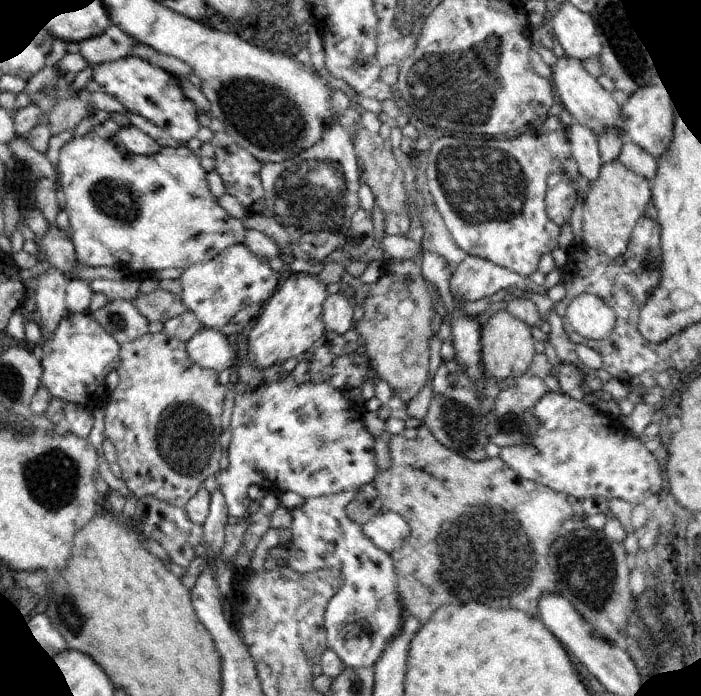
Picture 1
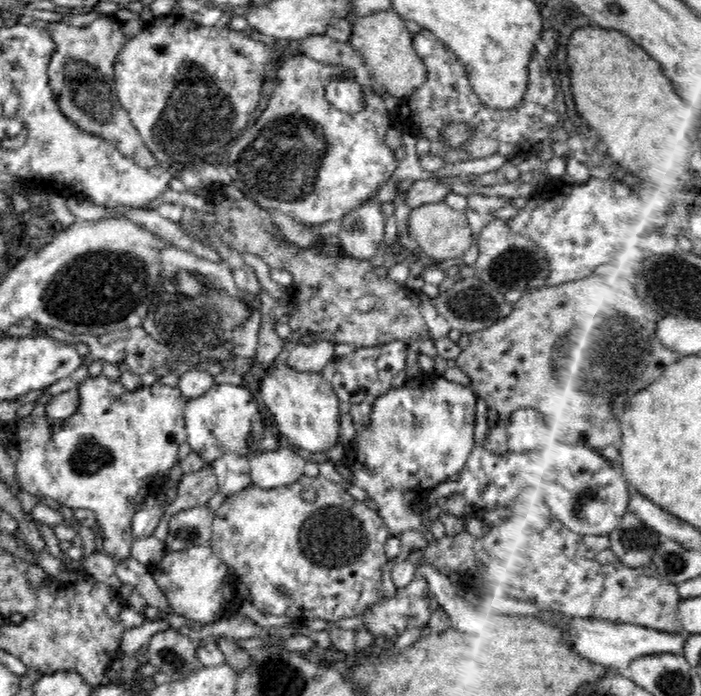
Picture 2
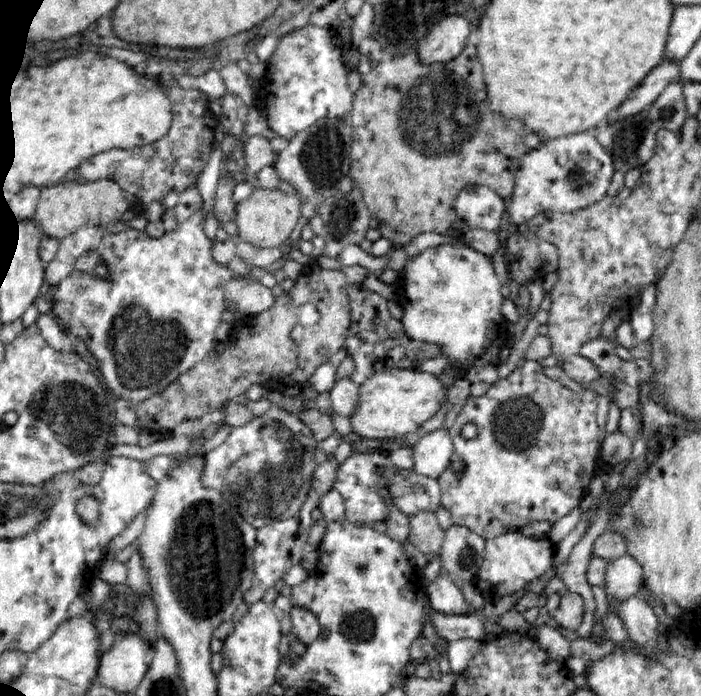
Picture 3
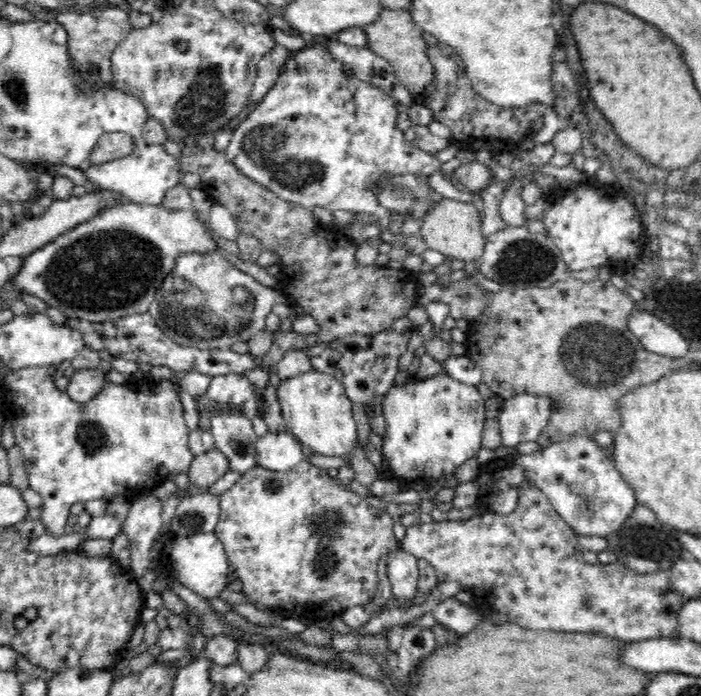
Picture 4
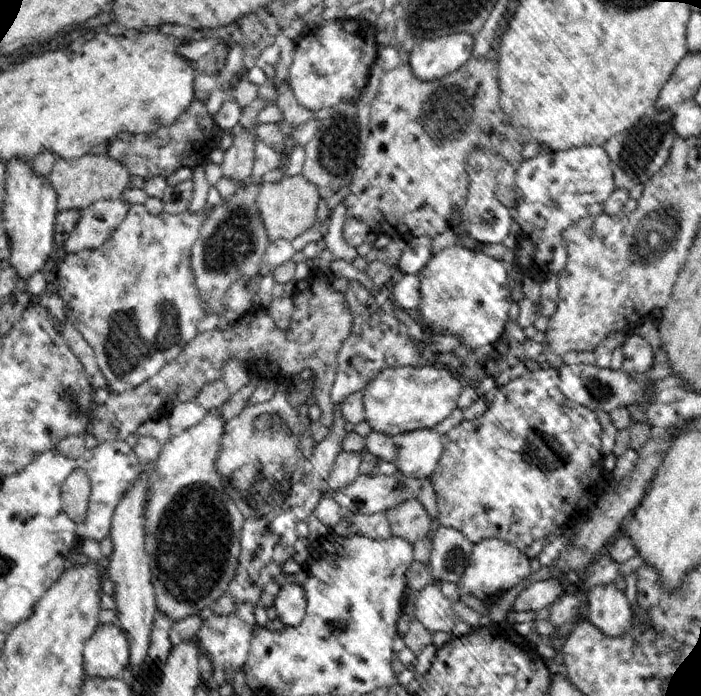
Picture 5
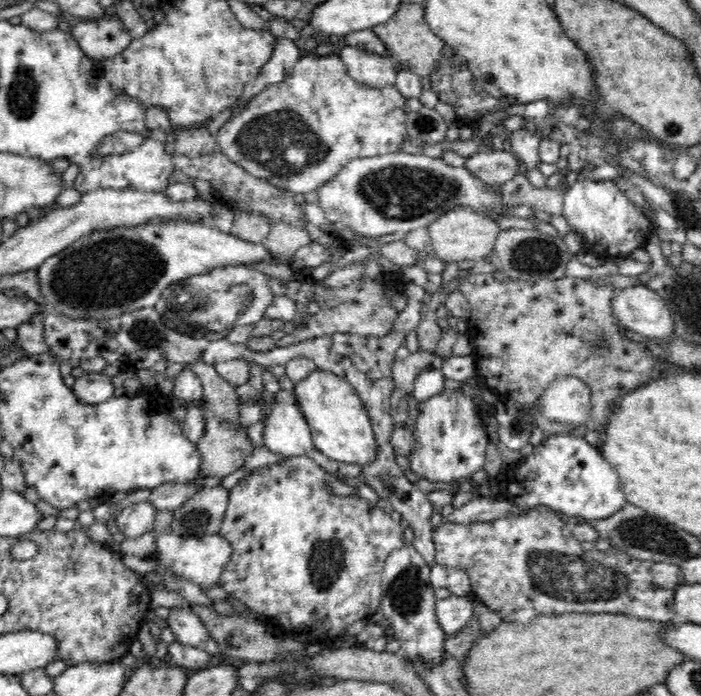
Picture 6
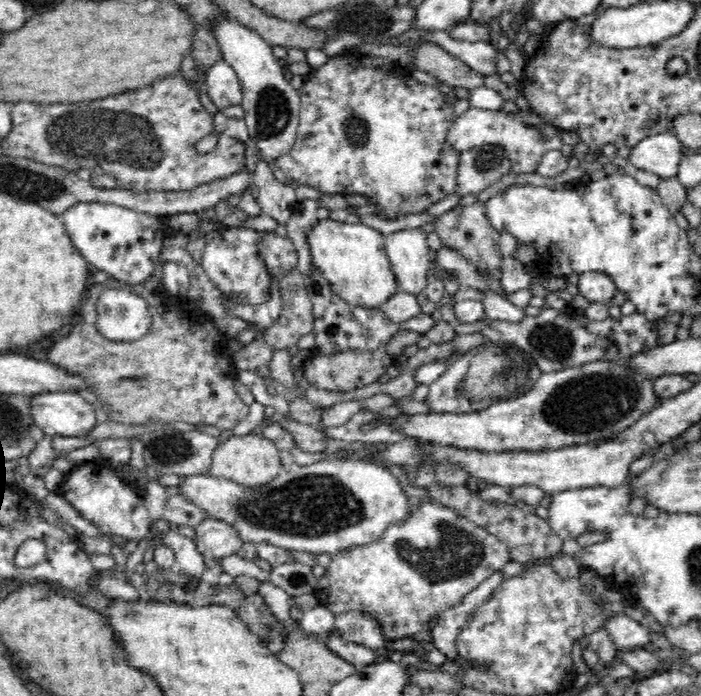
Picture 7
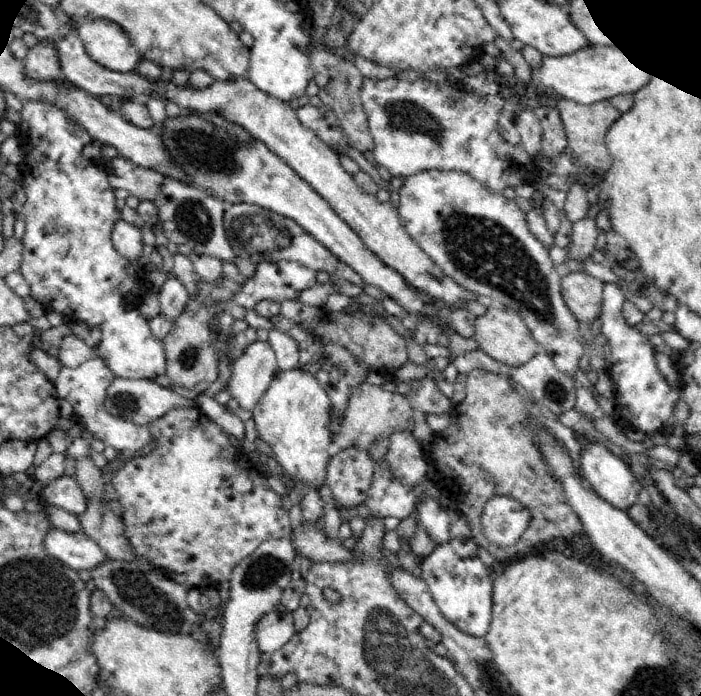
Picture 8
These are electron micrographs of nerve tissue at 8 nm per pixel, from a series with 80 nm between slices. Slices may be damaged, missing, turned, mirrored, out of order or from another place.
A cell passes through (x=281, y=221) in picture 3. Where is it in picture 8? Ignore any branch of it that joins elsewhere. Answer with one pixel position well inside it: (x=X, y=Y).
(x=501, y=334)

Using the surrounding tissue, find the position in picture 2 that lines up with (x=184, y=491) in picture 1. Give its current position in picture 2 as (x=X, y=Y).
(x=376, y=569)

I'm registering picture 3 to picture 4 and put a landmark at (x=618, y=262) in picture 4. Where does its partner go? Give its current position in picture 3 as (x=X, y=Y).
(x=349, y=56)

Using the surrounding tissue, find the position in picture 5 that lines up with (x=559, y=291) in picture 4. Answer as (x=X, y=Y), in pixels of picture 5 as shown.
(x=374, y=127)

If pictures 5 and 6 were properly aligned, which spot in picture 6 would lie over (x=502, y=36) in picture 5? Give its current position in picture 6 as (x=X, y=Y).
(x=689, y=369)

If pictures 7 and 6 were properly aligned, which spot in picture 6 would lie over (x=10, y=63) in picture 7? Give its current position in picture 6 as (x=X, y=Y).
(x=670, y=654)

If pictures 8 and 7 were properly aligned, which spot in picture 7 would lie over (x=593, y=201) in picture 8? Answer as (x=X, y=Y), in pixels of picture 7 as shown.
(x=261, y=617)

